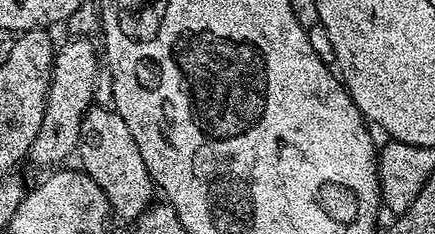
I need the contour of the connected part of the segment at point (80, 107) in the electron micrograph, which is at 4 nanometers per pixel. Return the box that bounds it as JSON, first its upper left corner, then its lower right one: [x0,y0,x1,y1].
[28,38,99,170]

